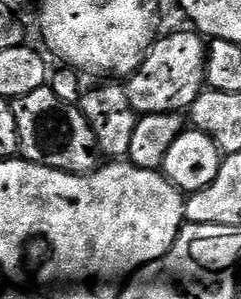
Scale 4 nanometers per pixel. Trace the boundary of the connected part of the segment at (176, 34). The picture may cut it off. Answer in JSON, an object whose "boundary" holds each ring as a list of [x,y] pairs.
{"boundary":[[[189,30],[174,31],[171,35],[163,34],[155,39],[138,72],[125,80],[126,99],[130,102],[131,109],[137,112],[139,116],[168,113],[169,111],[185,112],[196,101],[196,97],[202,94],[206,83],[206,53],[208,47],[203,36],[197,30]]]}

